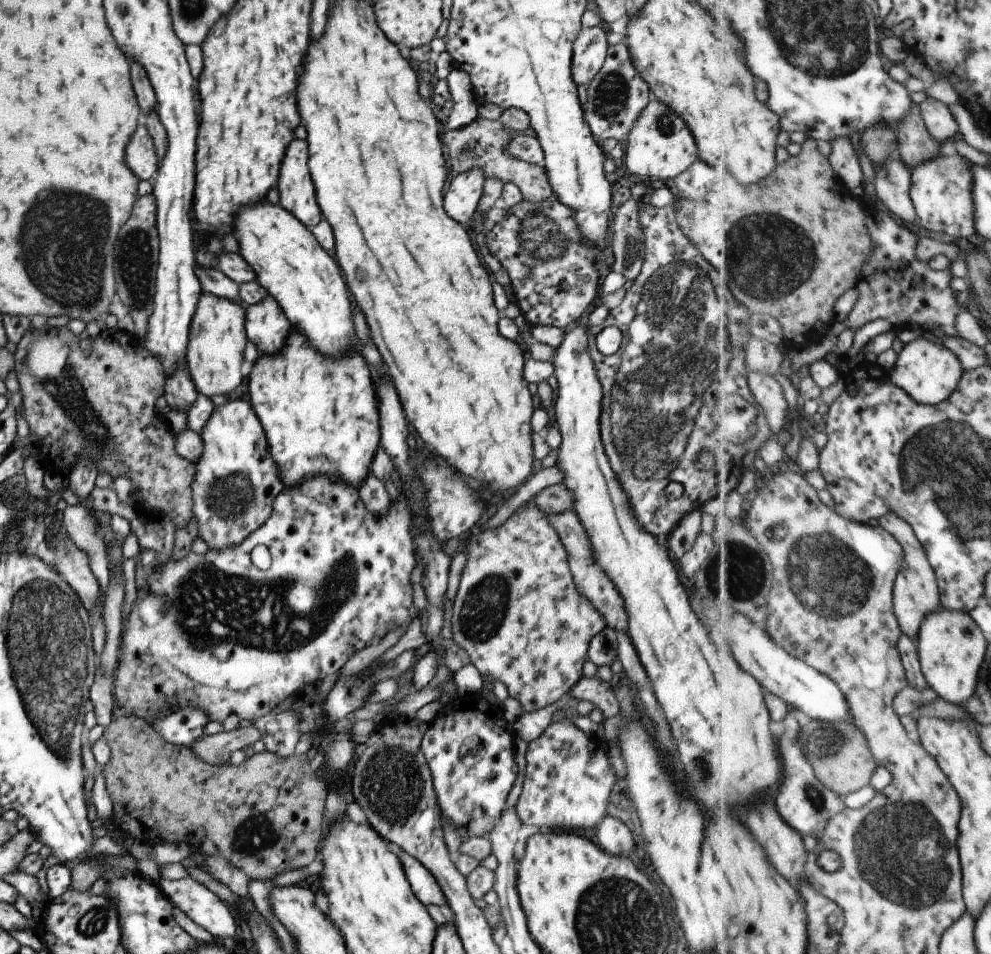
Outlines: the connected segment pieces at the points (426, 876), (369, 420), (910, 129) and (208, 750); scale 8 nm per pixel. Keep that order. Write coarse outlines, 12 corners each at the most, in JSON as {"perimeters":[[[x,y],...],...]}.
{"perimeters":[[[399,858],[413,894],[424,904],[446,904],[434,876],[416,858]],[[292,328],[246,378],[285,489],[359,492],[381,442],[371,366]],[[915,104],[897,129],[910,170],[946,154]],[[252,726],[202,736],[190,748],[210,765],[261,740]]]}

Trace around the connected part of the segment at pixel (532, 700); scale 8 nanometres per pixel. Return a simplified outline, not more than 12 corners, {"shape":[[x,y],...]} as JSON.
{"shape":[[532,502],[465,538],[451,640],[534,713],[607,625]]}

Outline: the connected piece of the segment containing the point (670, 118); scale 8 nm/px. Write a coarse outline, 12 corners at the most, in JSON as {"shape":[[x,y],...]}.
{"shape":[[664,103],[641,111],[624,143],[626,168],[670,184],[698,157]]}

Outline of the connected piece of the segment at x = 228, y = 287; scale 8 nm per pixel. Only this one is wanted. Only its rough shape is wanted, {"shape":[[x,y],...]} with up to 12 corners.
{"shape":[[219,269],[195,272],[204,292],[236,302],[246,310],[239,285]]}

